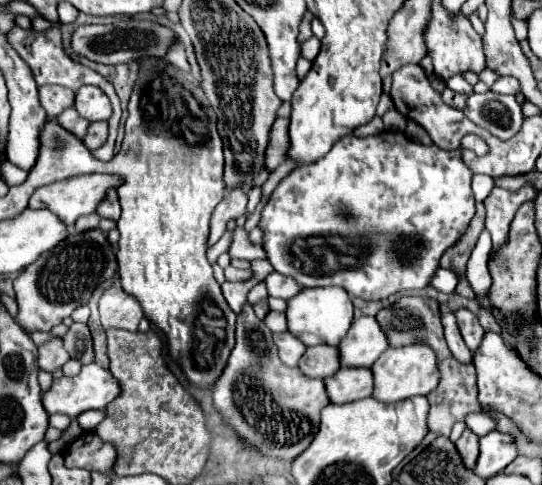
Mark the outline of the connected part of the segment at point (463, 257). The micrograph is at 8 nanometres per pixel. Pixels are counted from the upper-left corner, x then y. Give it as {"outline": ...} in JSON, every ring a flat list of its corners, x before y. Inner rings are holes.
{"outline":[[484,203,476,205,476,215,468,227,468,233,464,233,464,237,460,237,460,243,456,243,452,249,448,249,440,261,442,269,452,269,460,275,460,283,458,283,458,295,464,295,468,299,474,299,474,291,470,289,468,281,466,281,466,263,470,259,470,253,478,241,480,231,484,229]]}

